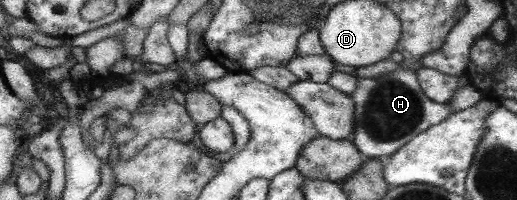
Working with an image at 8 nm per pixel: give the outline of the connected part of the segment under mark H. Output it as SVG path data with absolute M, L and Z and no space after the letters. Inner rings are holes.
M397 69L380 78L364 78L351 97L356 102L357 130L353 142L368 159L390 159L417 135L455 113L452 105L434 102L422 90L418 69Z

